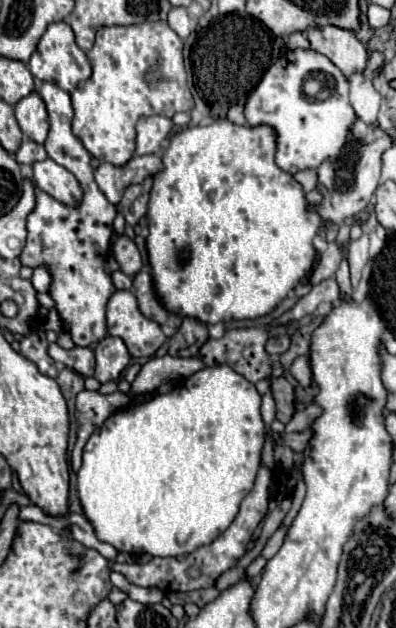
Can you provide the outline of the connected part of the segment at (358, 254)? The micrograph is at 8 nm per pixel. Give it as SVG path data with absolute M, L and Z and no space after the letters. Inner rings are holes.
M364 233L360 239L350 241L350 249L348 249L348 263L350 263L350 273L352 273L352 287L358 287L360 277L362 277L362 269L370 261L369 256L369 237L368 233Z

